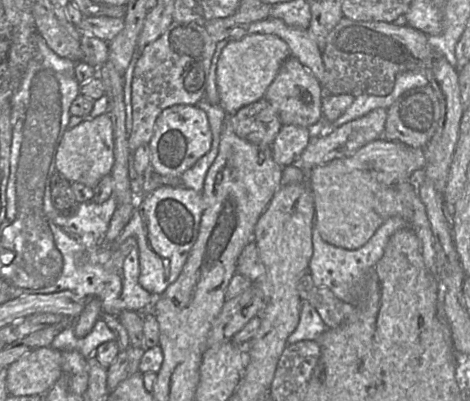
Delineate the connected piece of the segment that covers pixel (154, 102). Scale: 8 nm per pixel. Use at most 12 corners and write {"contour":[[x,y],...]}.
{"contour":[[172,21],[132,79],[131,152],[159,114],[204,98],[216,44]]}

